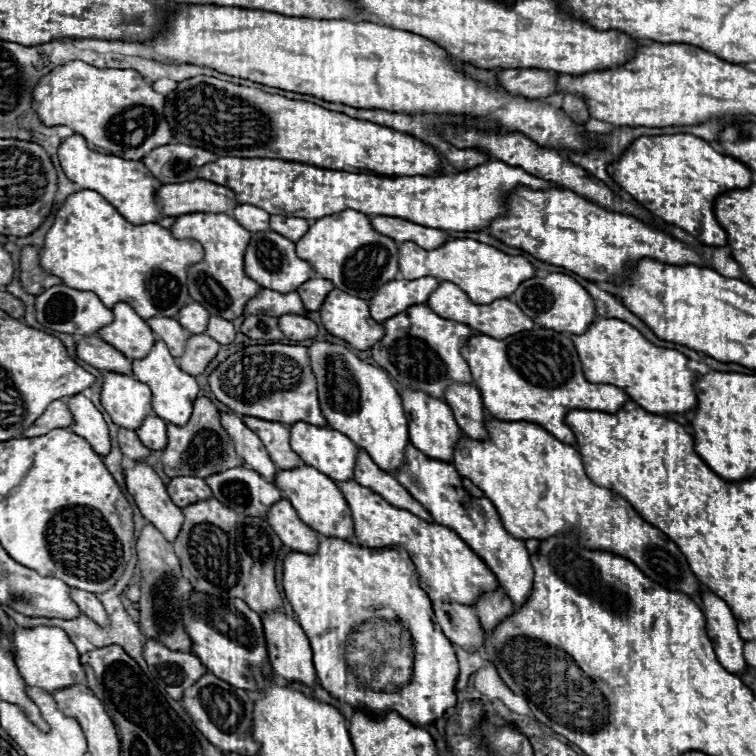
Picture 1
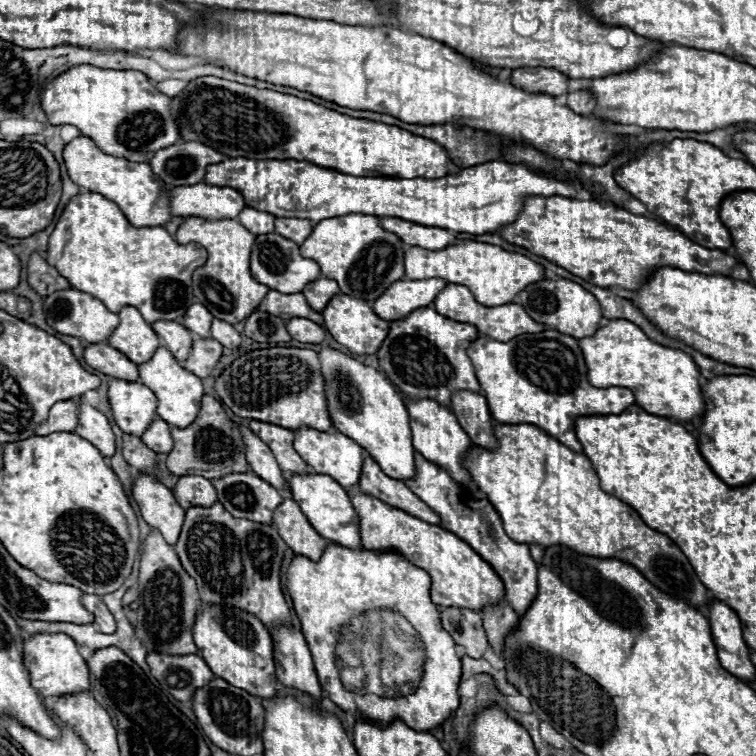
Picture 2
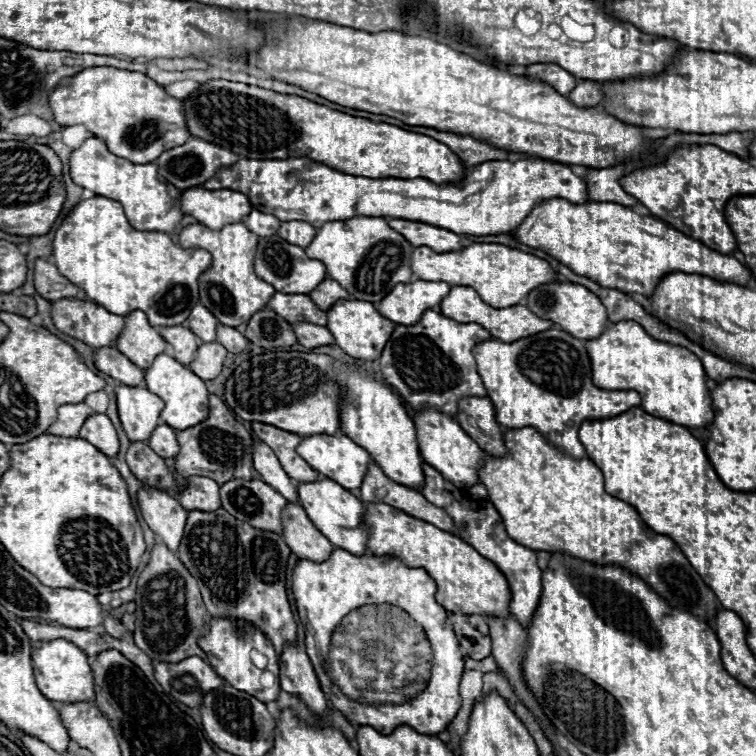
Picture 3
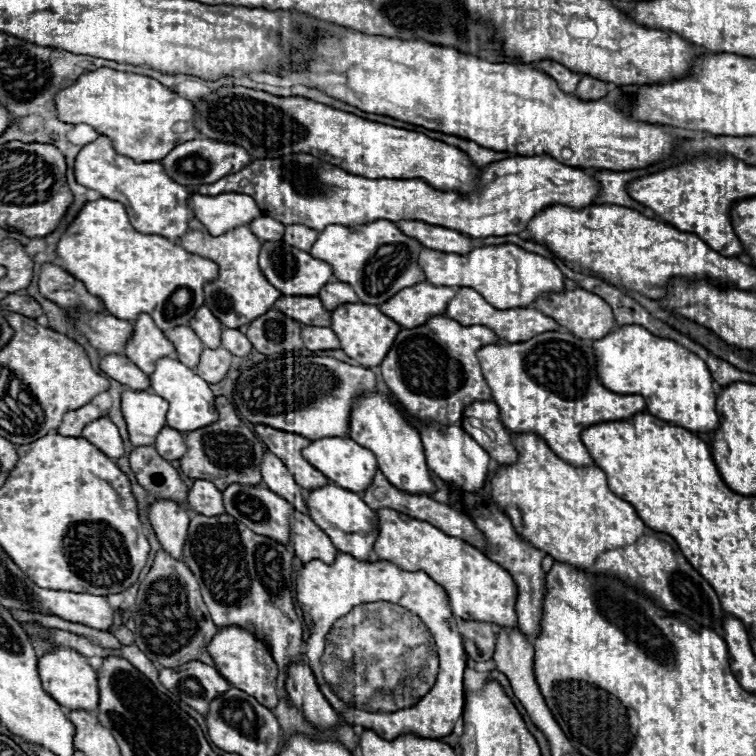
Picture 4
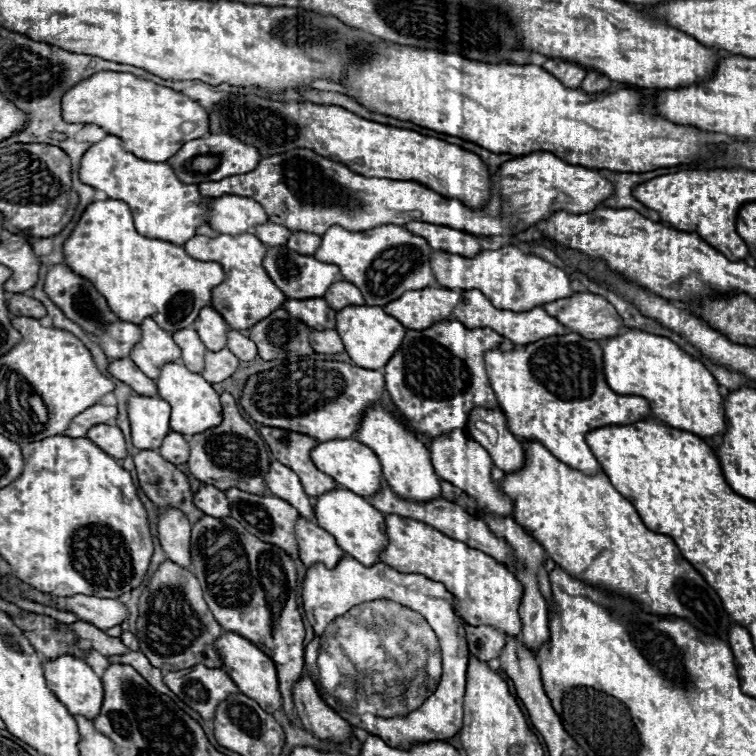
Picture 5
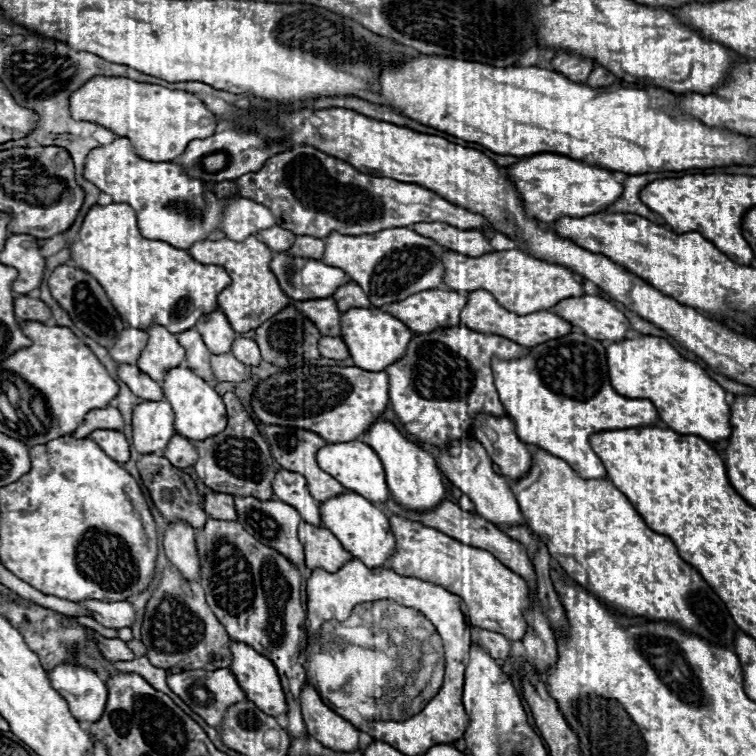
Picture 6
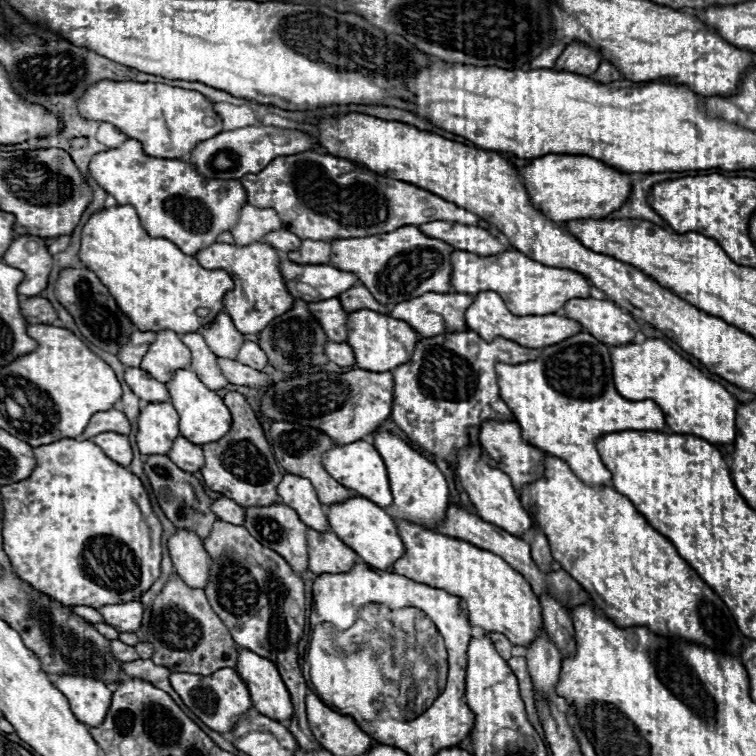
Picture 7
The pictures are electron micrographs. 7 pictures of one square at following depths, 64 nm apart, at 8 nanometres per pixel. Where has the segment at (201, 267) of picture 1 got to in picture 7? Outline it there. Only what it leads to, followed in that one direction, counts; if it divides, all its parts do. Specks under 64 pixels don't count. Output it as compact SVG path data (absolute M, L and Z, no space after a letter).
M214 242L208 248L202 248L196 252L196 260L210 270L224 270L234 280L234 290L224 294L222 304L224 312L232 318L234 326L242 334L258 334L272 318L288 312L294 304L294 298L288 294L282 274L276 266L280 262L280 254L264 244L264 242L252 242L248 246L236 246L236 244L224 244Z

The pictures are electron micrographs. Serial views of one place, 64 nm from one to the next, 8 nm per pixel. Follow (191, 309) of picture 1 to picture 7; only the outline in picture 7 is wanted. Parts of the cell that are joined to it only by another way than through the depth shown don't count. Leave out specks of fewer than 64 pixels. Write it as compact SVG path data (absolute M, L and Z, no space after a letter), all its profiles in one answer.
M220 312L212 324L206 324L198 330L210 350L220 358L236 358L240 342L244 342L244 336L234 328L228 314Z

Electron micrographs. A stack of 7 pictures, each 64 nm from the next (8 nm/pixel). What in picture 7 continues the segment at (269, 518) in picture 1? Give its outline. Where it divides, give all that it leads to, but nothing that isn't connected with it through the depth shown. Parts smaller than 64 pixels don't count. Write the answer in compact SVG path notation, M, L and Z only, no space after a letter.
M306 528L308 542L308 570L314 574L340 574L348 572L358 556L352 548L348 548L334 532L316 532Z

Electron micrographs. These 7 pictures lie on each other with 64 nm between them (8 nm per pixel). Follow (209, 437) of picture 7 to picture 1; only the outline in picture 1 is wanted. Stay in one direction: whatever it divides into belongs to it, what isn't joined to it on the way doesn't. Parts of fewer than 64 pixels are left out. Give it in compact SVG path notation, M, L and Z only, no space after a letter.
M156 340L152 350L138 360L132 360L132 374L136 380L150 386L152 392L152 410L156 416L160 416L166 422L172 422L176 426L184 426L192 414L192 402L198 394L198 384L194 376L180 370L174 362L174 356L170 356L166 344L162 340Z

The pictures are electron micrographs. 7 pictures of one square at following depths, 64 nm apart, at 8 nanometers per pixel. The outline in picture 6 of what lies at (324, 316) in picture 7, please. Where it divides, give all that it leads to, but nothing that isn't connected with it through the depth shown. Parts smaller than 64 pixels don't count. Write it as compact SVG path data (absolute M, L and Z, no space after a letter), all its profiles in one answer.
M332 298L294 302L294 306L298 312L302 312L308 320L314 322L320 334L340 336L340 310L336 308Z

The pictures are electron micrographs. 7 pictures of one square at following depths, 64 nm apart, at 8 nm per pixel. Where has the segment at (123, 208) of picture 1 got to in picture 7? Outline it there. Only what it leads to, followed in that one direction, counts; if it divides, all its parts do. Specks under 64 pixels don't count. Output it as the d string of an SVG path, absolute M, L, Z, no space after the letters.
M126 140L116 148L94 154L88 172L118 204L136 208L144 230L152 238L166 238L190 256L214 244L218 234L228 232L236 224L240 206L246 202L238 180L206 180L188 162L150 158L142 152L138 140Z

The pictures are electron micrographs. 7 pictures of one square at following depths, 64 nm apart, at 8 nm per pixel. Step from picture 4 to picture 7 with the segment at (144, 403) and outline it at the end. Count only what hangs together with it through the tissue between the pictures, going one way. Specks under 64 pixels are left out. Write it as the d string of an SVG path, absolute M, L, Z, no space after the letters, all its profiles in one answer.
M154 402L140 410L136 420L138 432L136 432L136 446L142 454L168 454L172 448L172 442L180 436L178 430L178 414L170 402Z

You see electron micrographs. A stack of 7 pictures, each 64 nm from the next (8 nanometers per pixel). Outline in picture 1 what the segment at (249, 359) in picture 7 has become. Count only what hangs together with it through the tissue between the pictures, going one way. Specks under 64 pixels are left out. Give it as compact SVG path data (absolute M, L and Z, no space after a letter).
M210 316L206 334L210 338L214 338L216 342L220 342L220 344L230 344L230 342L234 342L236 330L234 330L234 326L232 326L230 320L224 320L220 316Z

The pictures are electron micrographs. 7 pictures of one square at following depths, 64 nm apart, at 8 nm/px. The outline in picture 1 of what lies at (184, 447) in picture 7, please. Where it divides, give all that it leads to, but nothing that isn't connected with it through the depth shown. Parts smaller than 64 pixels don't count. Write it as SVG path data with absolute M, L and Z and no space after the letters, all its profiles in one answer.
M146 416L136 430L140 442L150 450L162 450L166 446L166 422L158 416Z

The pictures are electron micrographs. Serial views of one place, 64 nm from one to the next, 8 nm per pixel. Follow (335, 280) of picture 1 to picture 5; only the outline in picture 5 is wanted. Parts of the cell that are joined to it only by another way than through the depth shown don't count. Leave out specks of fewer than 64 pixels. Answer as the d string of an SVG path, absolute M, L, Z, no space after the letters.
M382 224L364 232L348 232L340 226L330 226L322 236L314 258L338 266L342 278L362 292L368 306L386 306L408 290L436 284L432 268L428 266L428 254L432 252L436 250L432 250L424 238L414 236L396 224Z

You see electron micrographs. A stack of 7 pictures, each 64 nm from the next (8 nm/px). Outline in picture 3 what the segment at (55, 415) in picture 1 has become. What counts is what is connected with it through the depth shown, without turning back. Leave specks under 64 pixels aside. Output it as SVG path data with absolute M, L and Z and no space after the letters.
M84 402L80 404L64 404L58 408L56 420L48 426L46 434L60 434L60 436L78 436L80 426L84 424L84 418L92 414L94 410L86 406Z

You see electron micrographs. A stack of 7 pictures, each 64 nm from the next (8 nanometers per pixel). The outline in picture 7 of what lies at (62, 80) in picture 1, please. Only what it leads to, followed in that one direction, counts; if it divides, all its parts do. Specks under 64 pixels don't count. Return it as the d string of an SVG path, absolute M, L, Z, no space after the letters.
M100 80L88 86L76 104L82 118L114 124L128 138L136 138L144 154L152 158L186 158L196 142L212 138L212 134L222 130L222 118L214 112L208 98L200 92L166 84Z

